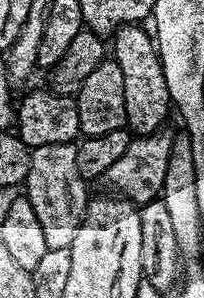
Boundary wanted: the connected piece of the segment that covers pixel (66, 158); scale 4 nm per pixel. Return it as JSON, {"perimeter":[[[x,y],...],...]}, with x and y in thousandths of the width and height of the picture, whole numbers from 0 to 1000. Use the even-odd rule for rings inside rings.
{"perimeter":[[[294,480],[289,487],[191,487],[157,497],[142,513],[142,577],[113,617],[113,654],[152,674],[152,701],[172,701],[172,728],[191,728],[191,755],[211,755],[211,782],[230,795],[230,822],[240,836],[338,836],[397,755],[397,738],[422,725],[426,651],[417,654],[417,628],[426,604],[387,581],[387,554],[377,550],[377,500],[358,480]]]}

